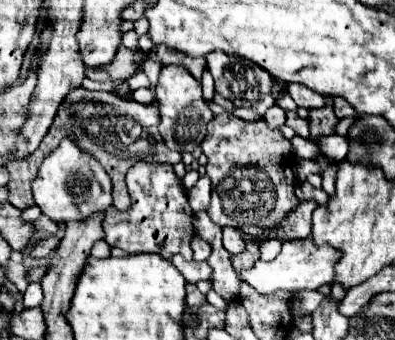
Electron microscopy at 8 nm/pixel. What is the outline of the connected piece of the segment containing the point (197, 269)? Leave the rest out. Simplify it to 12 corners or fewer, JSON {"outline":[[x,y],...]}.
{"outline":[[181,255],[171,261],[187,279],[197,283],[211,277],[211,267],[185,261]]}

